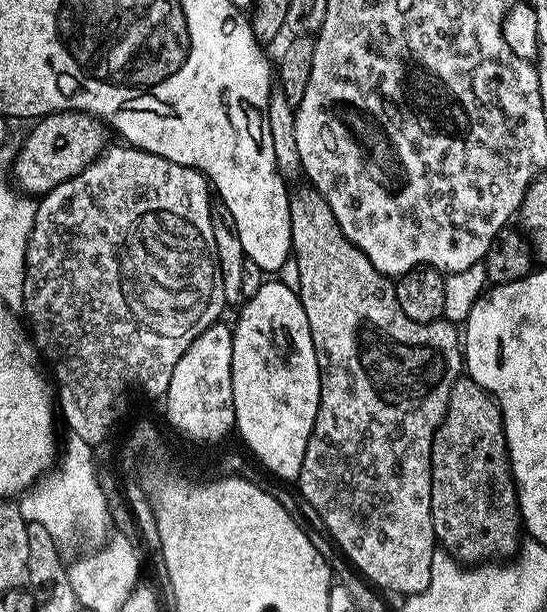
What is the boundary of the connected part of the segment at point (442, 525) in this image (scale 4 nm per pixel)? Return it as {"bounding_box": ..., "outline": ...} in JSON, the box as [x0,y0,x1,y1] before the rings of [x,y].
{"bounding_box":[430,375,524,567],"outline":[[[469,375],[459,376],[448,395],[446,414],[438,424],[432,439],[430,456],[432,475],[432,523],[437,544],[455,561],[469,567],[491,559],[502,559],[519,544],[524,533],[522,516],[518,510],[518,494],[510,470],[510,456],[506,454],[506,436],[502,430],[502,413],[494,398],[478,386]]]}

